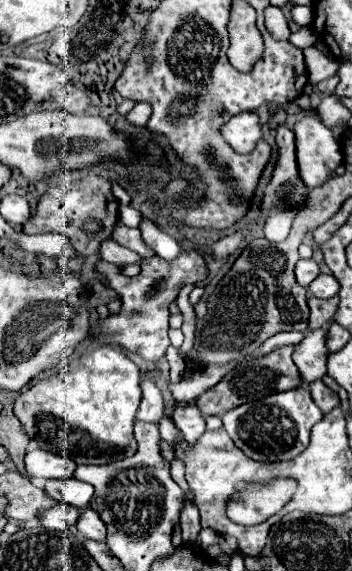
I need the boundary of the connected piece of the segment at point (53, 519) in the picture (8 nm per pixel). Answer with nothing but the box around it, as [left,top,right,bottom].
[38,504,80,532]

